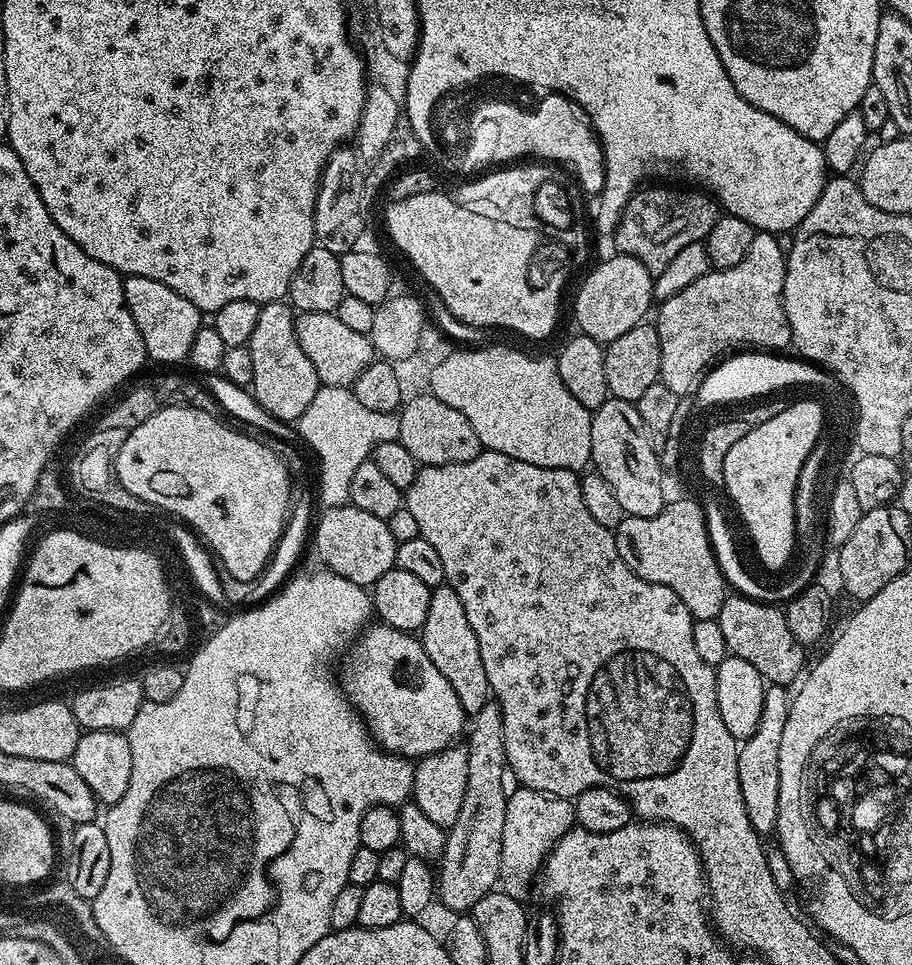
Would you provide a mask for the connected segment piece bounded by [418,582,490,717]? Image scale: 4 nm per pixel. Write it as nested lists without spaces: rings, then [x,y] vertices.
[[[446,582],[432,589],[430,610],[418,639],[424,645],[430,662],[438,666],[438,674],[442,674],[442,678],[450,682],[454,694],[458,694],[458,702],[465,714],[476,716],[482,706],[490,703],[486,669],[482,667],[482,650],[478,650],[478,638],[474,638],[474,630],[470,630],[470,622],[466,619],[466,610],[458,594]]]

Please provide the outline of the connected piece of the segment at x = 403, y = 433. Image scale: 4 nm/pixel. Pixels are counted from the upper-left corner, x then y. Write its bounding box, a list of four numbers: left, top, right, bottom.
[398,394,481,466]

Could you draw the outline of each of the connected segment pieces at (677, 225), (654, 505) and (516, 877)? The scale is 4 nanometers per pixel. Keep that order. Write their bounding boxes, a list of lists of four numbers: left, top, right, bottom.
[[614,186,722,274],[590,398,665,518],[500,787,575,900]]

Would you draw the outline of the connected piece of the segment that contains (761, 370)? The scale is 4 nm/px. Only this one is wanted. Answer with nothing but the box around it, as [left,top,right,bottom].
[698,350,825,404]

